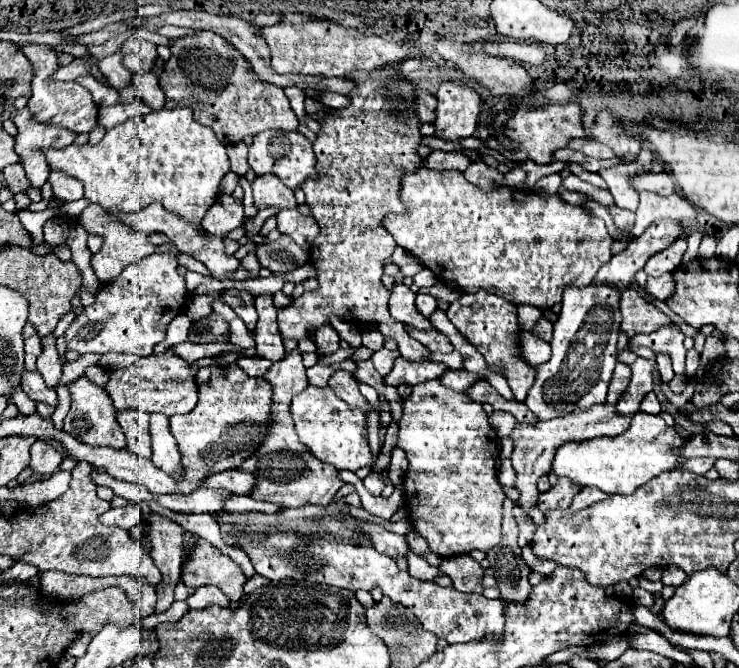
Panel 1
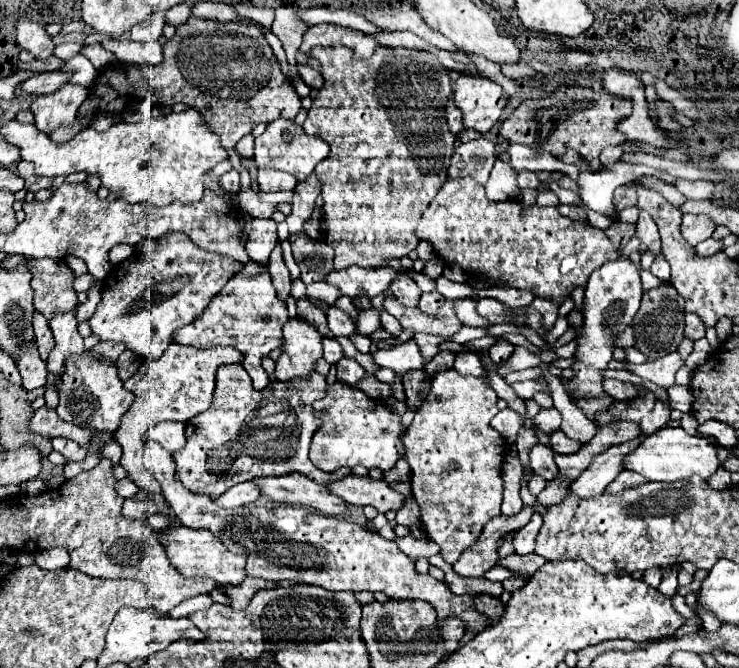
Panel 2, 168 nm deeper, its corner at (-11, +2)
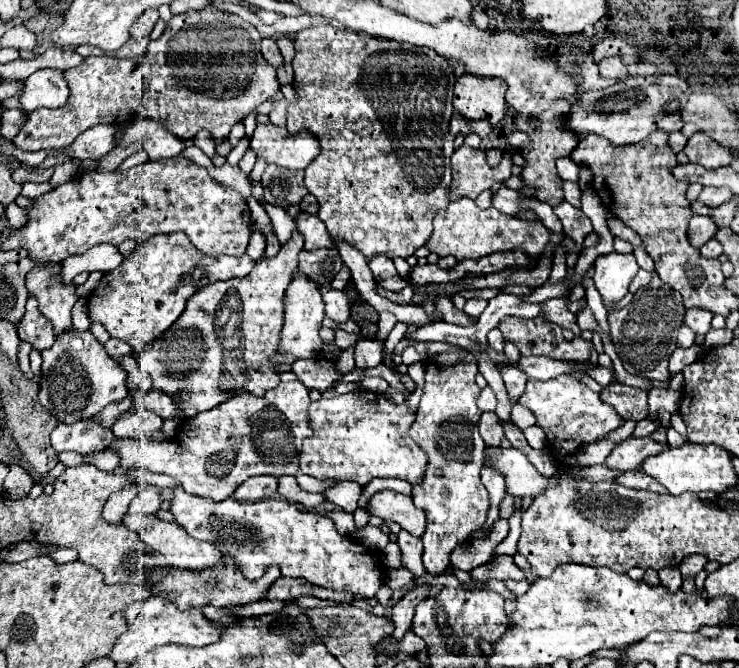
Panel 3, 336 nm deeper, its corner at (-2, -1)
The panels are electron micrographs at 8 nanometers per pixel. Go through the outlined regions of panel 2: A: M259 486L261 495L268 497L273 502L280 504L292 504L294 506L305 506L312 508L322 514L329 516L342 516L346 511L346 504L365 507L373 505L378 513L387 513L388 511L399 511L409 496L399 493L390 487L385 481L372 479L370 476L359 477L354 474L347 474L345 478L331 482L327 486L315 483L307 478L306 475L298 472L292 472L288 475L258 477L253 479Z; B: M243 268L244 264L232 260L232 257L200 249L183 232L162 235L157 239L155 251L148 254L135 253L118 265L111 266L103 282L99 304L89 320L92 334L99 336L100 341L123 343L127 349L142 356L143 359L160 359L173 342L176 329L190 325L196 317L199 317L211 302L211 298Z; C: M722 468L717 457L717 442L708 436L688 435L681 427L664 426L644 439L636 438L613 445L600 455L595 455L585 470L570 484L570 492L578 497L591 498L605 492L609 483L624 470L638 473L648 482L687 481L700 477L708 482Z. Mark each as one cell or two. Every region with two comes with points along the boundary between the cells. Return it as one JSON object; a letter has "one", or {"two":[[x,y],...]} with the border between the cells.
{"A":{"two":[[325,486],[336,495],[346,503]]},"B":"one","C":{"two":[[641,439],[638,445],[623,459],[624,469]]}}

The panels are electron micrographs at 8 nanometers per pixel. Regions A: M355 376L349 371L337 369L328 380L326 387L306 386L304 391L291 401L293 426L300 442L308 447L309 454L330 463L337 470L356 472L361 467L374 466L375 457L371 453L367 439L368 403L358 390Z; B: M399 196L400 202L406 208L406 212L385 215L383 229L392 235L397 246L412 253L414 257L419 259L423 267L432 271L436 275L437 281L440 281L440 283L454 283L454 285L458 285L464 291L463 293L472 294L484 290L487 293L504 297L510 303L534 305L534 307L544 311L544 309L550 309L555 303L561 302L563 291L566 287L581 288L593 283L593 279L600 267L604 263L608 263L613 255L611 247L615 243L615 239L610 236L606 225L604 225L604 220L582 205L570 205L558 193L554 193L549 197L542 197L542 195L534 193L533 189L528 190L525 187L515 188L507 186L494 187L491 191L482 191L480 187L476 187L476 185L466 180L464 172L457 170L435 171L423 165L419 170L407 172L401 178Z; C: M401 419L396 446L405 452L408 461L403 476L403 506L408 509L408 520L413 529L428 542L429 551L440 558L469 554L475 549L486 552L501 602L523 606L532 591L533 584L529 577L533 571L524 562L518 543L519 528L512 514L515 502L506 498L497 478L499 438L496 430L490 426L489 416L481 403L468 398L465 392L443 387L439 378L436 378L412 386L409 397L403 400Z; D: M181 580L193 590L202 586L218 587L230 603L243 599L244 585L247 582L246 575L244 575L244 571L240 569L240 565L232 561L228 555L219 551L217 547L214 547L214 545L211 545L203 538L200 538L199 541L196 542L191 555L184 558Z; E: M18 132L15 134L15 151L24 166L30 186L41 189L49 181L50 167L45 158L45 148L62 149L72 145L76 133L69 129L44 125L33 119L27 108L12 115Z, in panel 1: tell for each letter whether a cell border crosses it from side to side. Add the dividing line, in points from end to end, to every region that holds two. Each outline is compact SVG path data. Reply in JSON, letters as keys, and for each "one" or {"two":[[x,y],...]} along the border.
{"A":{"two":[[328,384],[350,406],[358,407],[365,416]]},"B":"one","C":{"two":[[506,498],[502,504],[501,540],[486,552]]},"D":"one","E":"one"}

